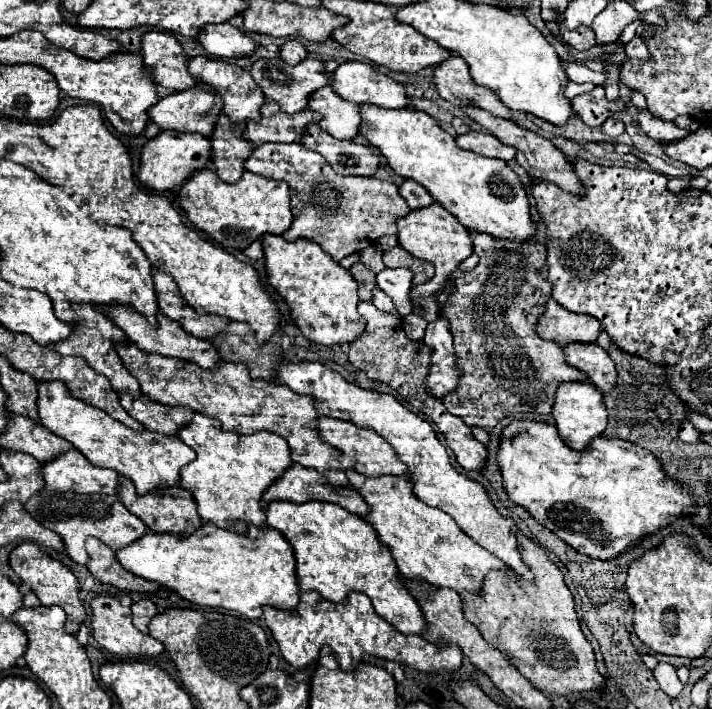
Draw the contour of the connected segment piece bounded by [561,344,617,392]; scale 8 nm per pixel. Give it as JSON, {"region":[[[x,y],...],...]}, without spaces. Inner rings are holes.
{"region":[[[565,344],[561,346],[569,366],[587,374],[587,378],[601,390],[609,392],[615,384],[617,372],[609,354],[597,344]]]}

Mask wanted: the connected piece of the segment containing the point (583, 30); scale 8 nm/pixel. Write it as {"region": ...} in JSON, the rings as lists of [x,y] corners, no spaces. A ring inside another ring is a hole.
{"region":[[[559,26],[559,30],[561,30],[563,40],[577,50],[589,50],[591,46],[595,46],[595,32],[587,26],[579,26],[577,30],[567,30],[567,28]]]}

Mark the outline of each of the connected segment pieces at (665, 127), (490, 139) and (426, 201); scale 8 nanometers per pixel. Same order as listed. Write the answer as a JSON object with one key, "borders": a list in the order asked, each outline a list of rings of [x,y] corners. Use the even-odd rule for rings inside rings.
{"borders":[[[[647,108],[639,110],[639,118],[637,118],[641,130],[645,134],[649,134],[653,140],[667,140],[667,142],[673,142],[673,140],[679,140],[683,136],[687,136],[687,130],[681,130],[677,128],[673,122],[667,122],[667,120],[661,120],[659,116],[651,116],[651,112]]],[[[467,132],[463,136],[457,136],[455,142],[459,148],[471,150],[479,156],[491,156],[491,158],[501,158],[501,160],[513,160],[515,156],[513,146],[505,146],[493,134],[487,134],[487,132]]],[[[405,180],[403,186],[399,188],[399,192],[401,192],[401,196],[407,200],[407,204],[409,204],[411,210],[415,210],[415,208],[425,208],[425,206],[429,206],[429,204],[435,202],[433,196],[429,196],[429,192],[427,192],[421,184],[417,184],[417,182],[413,182],[413,180]]]]}

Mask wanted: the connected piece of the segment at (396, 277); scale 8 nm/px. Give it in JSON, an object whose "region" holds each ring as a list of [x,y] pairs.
{"region":[[[385,268],[377,274],[377,286],[393,300],[393,304],[395,304],[395,308],[401,316],[407,316],[407,314],[413,312],[413,304],[411,304],[411,298],[409,298],[409,276],[413,278],[409,268]]]}

